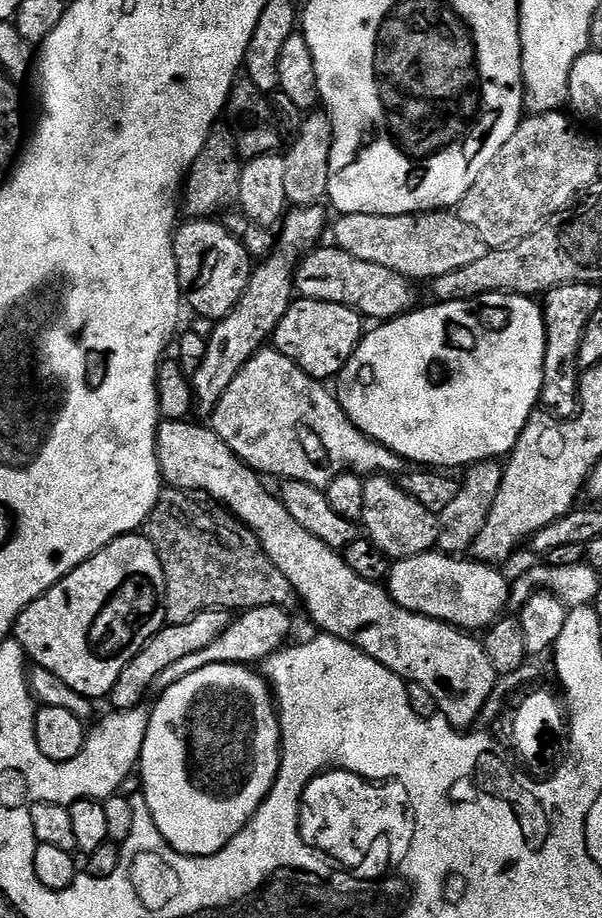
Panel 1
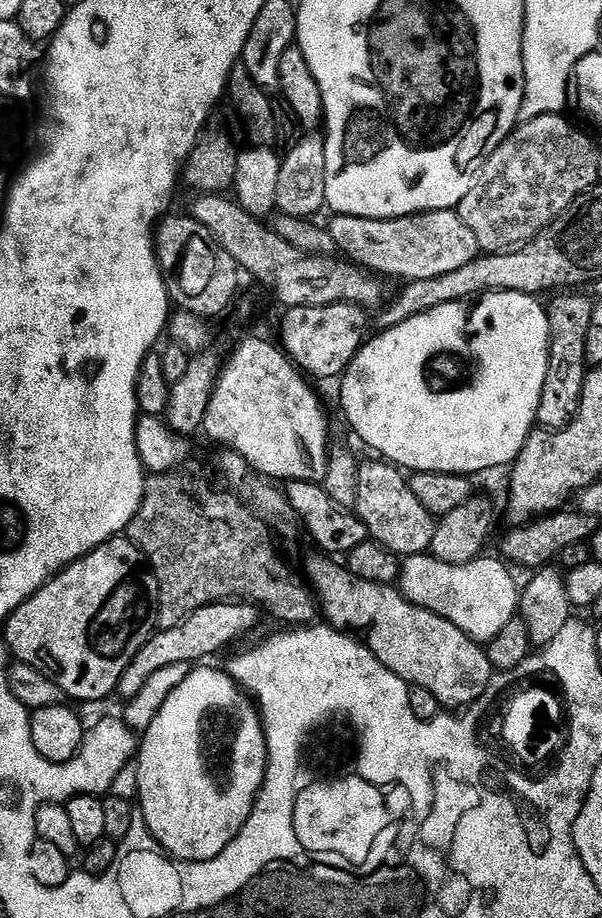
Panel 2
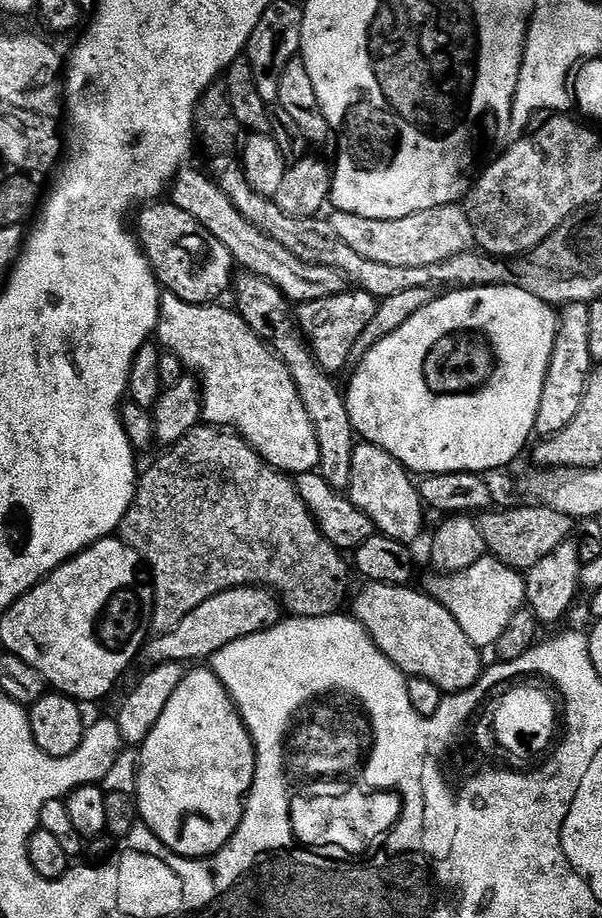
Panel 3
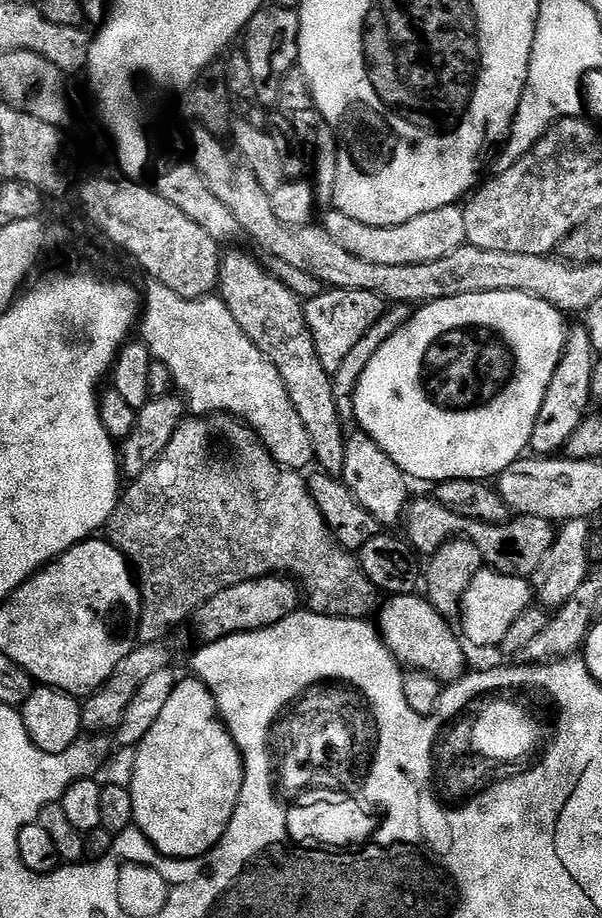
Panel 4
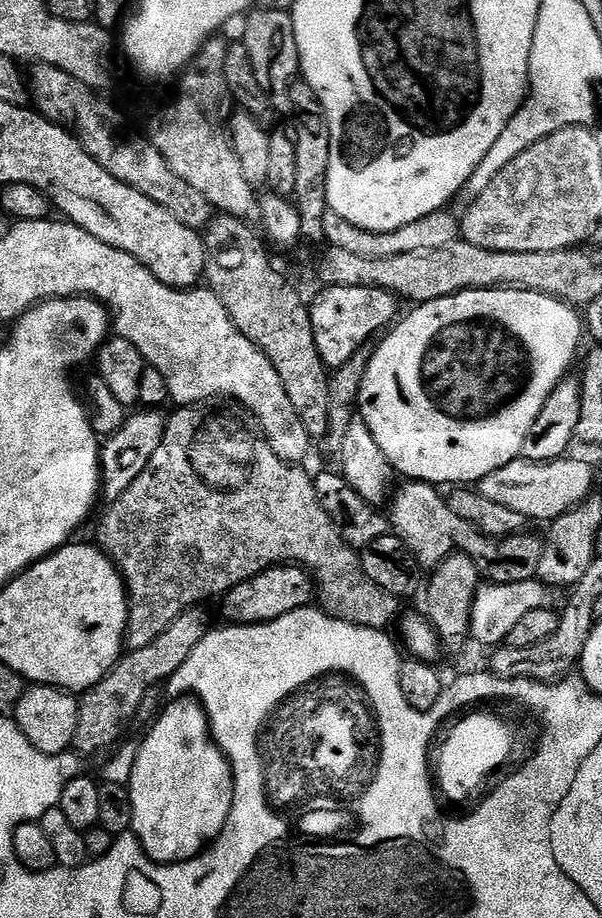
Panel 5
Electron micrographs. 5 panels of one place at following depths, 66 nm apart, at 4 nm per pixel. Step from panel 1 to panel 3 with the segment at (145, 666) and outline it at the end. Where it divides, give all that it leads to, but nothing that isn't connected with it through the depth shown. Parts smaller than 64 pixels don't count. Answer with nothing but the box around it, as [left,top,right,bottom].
[138,588,282,666]

